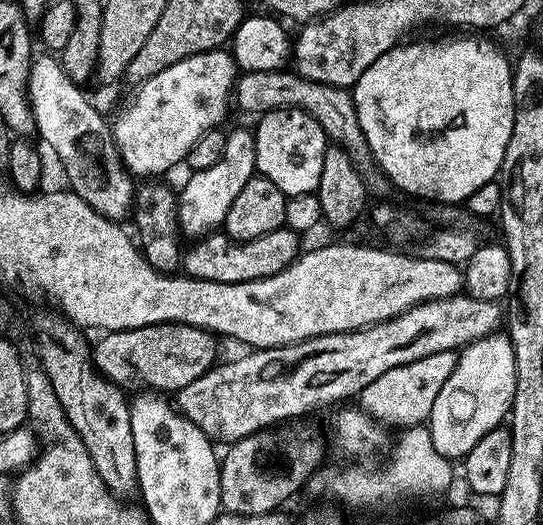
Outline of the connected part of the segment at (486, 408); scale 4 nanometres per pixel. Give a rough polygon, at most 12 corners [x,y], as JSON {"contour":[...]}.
{"contour":[[507,333],[459,351],[426,423],[463,460],[512,413]]}

